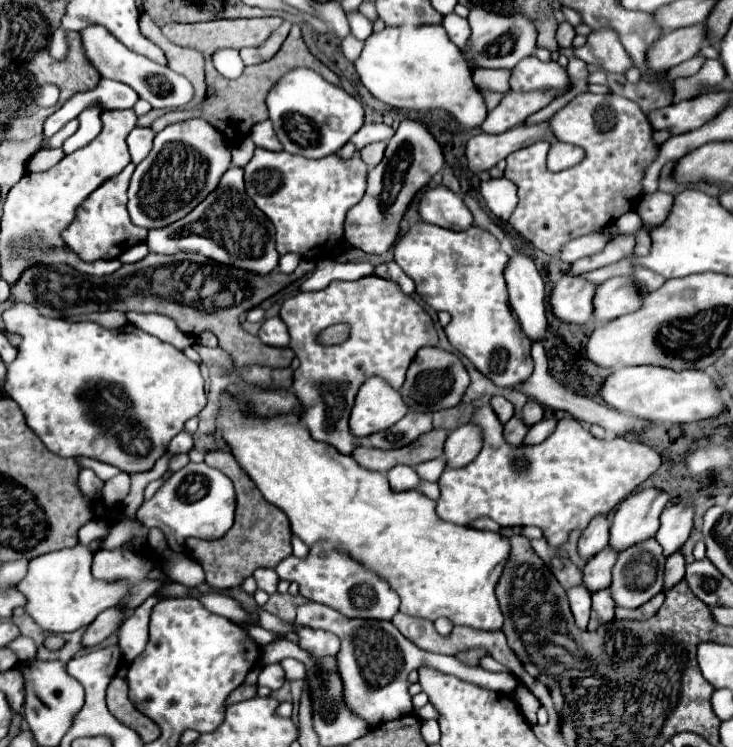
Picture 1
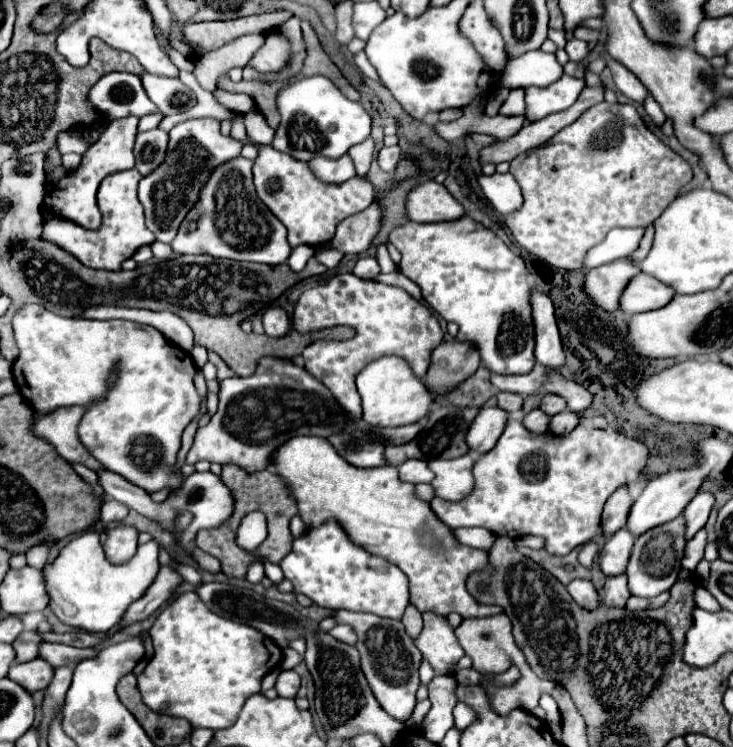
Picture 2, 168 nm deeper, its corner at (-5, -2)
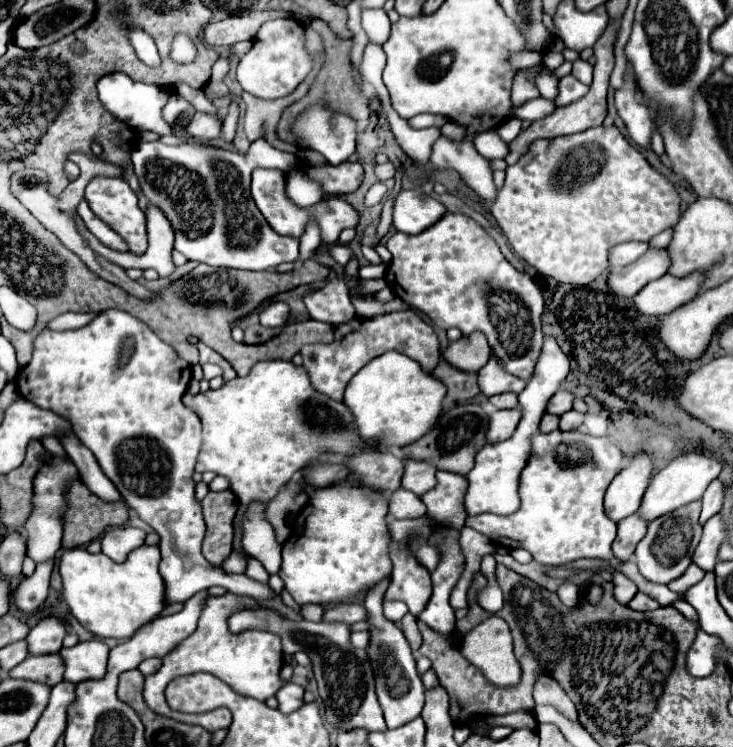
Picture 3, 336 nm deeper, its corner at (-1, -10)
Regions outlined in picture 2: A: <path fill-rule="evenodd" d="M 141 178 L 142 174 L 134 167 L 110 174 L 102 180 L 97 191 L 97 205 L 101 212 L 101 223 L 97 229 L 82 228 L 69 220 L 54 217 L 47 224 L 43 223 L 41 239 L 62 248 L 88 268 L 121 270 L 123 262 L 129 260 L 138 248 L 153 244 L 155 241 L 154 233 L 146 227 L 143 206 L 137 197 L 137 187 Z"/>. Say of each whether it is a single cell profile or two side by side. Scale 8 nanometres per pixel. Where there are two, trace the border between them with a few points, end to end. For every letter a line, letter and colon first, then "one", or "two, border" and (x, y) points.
A: one

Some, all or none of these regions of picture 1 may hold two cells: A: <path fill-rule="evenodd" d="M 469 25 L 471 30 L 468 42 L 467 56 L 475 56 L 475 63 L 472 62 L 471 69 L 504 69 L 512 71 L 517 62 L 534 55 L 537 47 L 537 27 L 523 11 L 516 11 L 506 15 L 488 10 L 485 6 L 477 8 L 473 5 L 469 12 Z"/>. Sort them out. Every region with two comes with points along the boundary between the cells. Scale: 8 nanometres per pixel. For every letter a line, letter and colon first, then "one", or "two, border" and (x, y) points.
A: one

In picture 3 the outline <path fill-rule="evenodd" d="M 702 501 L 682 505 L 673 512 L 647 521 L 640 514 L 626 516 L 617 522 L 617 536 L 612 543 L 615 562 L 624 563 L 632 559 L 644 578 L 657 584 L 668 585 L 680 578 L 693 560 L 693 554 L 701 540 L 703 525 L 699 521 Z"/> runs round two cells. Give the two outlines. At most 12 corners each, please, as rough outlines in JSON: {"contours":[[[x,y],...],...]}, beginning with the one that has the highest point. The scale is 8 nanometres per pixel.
{"contours":[[[701,500],[649,521],[635,563],[668,585],[684,574],[703,533]],[[637,513],[617,522],[615,562],[634,559],[649,521]]]}

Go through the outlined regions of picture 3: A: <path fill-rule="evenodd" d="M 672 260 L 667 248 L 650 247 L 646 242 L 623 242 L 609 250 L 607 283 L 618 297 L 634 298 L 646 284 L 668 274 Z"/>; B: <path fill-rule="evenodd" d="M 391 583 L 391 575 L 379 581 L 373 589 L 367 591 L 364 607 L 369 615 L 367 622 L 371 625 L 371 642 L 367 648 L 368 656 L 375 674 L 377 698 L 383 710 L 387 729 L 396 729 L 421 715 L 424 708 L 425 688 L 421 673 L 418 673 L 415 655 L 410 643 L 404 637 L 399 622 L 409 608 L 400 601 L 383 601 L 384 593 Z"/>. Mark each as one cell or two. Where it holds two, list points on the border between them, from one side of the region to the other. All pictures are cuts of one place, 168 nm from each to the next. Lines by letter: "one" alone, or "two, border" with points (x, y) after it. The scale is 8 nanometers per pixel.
A: two, border (651, 247), (632, 263), (619, 269), (610, 270)
B: two, border (383, 601), (383, 615), (397, 624)

